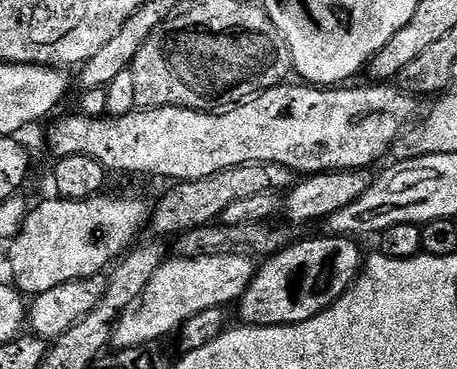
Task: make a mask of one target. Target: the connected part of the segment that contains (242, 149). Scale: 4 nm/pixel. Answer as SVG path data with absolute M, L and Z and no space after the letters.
M368 83L362 89L289 84L276 85L274 89L263 91L224 111L200 113L187 107L136 108L122 117L81 115L78 121L65 117L53 127L57 130L57 145L69 145L73 155L87 155L87 159L95 159L95 163L102 165L110 174L150 173L153 177L170 177L170 182L180 183L207 179L219 171L251 163L275 163L292 169L297 175L328 173L331 169L368 170L369 165L392 150L398 137L414 120L413 112L418 105L410 94L389 83Z

